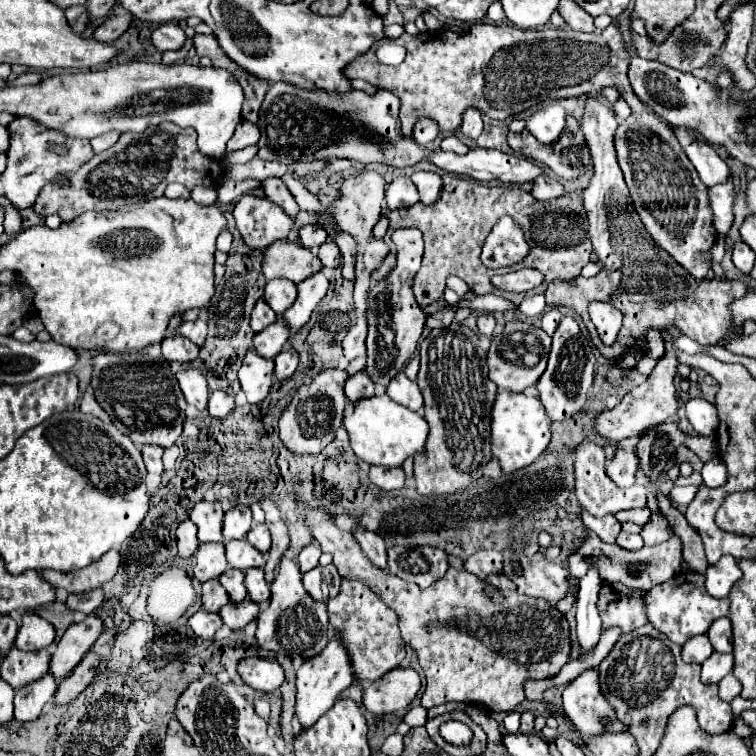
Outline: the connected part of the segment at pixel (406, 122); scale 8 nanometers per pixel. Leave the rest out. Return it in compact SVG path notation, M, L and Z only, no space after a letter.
M476 23L466 35L456 35L446 29L416 37L404 33L392 39L392 43L404 45L406 49L406 59L398 67L380 65L376 59L376 49L386 41L390 39L372 45L368 53L352 61L344 73L350 79L364 79L400 97L404 135L412 135L412 127L420 117L434 119L440 131L454 133L460 125L460 115L468 107L476 107L492 119L496 119L498 111L504 111L504 117L500 117L500 121L504 121L528 109L534 99L588 95L590 91L598 91L602 83L618 87L620 95L634 95L628 81L628 51L614 23L592 35L572 29L538 31L490 23Z

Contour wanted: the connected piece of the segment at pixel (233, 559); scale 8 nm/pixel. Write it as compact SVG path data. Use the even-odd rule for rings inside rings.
M246 539L240 541L228 541L226 543L226 559L228 565L240 571L248 571L252 567L264 567L264 555L254 549L252 545L248 545Z

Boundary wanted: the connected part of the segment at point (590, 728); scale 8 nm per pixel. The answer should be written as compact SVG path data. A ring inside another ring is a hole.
M586 669L584 673L580 673L564 689L562 699L566 715L572 719L572 723L584 737L600 735L604 731L628 731L628 727L618 721L610 703L604 701L598 683L598 669Z

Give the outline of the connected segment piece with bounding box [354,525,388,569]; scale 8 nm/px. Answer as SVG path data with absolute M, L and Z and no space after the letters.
M354 527L354 537L358 539L362 551L366 553L366 557L380 569L386 569L388 563L386 563L386 545L382 541L382 537L378 533L368 533L364 531L362 527Z

